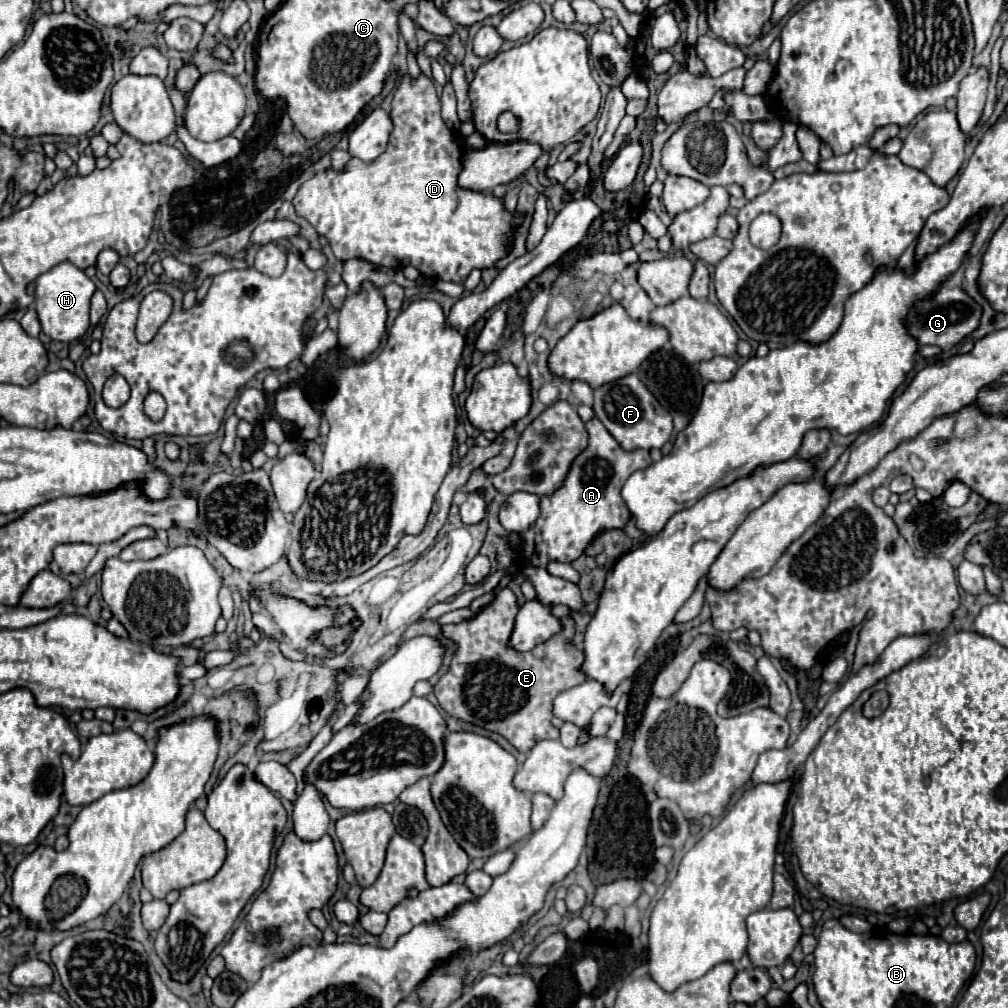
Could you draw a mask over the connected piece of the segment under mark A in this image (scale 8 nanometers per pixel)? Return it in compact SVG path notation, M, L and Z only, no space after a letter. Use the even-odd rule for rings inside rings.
M591 418L585 428L589 432L589 446L575 458L565 484L555 494L541 496L539 520L521 534L521 554L527 558L525 562L529 566L545 568L551 560L573 562L597 534L611 528L623 528L631 518L621 500L621 486L633 472L651 464L649 452L623 450L597 418Z

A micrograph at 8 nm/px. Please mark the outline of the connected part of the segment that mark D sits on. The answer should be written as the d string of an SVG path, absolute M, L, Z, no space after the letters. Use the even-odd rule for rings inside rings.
M409 74L401 76L393 94L389 116L393 132L389 134L385 152L373 162L351 158L343 172L333 172L331 168L317 172L299 188L293 200L297 214L309 220L309 224L331 242L335 258L343 262L351 258L365 258L387 268L405 268L411 264L425 278L463 282L473 268L485 270L505 258L509 244L515 238L515 230L523 224L525 214L505 210L503 200L493 194L459 188L457 176L463 168L465 150L461 140L441 118L441 102L435 94L433 80L425 74L419 74L417 80Z

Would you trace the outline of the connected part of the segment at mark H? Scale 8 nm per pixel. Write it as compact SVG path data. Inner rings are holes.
M61 262L53 270L37 276L29 288L31 296L35 298L35 310L41 320L43 332L57 342L73 342L79 340L89 328L89 306L91 296L95 294L95 284L91 278L85 276L83 270L73 266L71 262Z

